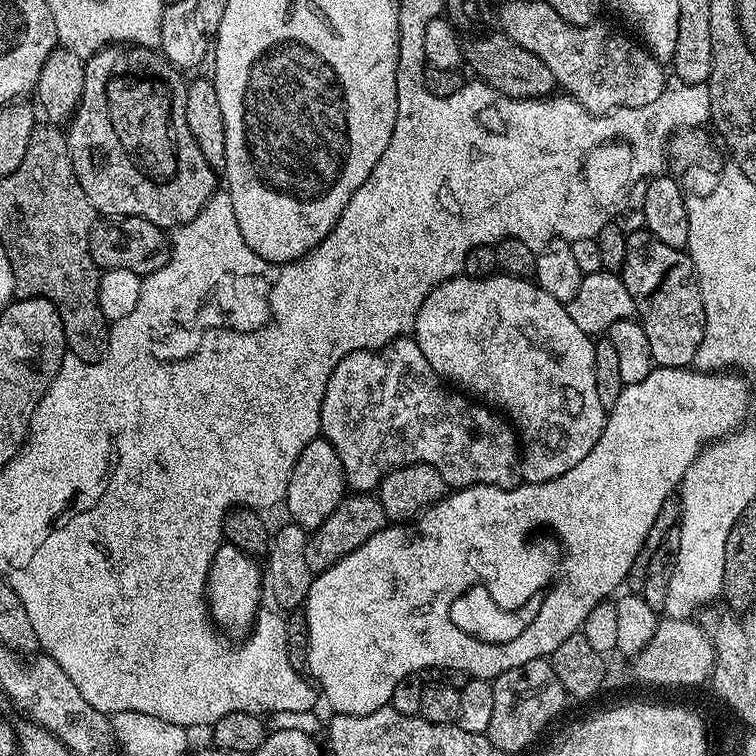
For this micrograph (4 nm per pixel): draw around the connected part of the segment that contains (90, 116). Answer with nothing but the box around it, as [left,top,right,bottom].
[66,46,218,230]

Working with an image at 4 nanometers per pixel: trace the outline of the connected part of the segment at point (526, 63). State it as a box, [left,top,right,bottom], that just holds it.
[464,31,554,100]

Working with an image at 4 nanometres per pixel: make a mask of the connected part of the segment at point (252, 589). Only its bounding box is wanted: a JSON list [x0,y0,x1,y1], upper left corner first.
[206,542,262,634]

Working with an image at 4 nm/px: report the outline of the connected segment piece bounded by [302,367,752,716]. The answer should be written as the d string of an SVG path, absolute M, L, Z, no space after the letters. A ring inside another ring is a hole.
M653 367L652 372L642 378L642 382L624 386L622 394L618 394L618 402L607 409L604 429L594 450L590 450L590 454L586 454L586 458L582 458L574 470L566 470L566 474L541 484L521 482L516 488L475 484L469 488L449 491L437 504L425 508L415 520L393 523L374 534L370 542L362 542L358 550L346 554L346 558L330 566L330 570L315 573L302 609L308 623L308 671L323 699L324 696L328 699L329 706L333 708L331 711L342 716L365 716L374 714L374 710L379 708L387 708L392 703L394 686L398 686L402 678L419 674L423 668L462 670L470 678L491 682L506 670L522 666L522 662L551 657L552 652L558 650L562 642L566 642L566 638L577 635L583 629L594 606L605 603L621 591L619 588L627 581L630 566L634 566L634 558L638 558L654 526L654 518L658 518L658 510L662 510L665 502L679 489L686 470L690 470L694 458L700 456L700 449L732 435L747 421L744 419L752 404L752 392L747 383L749 381L743 375L732 370L701 372L691 367Z

